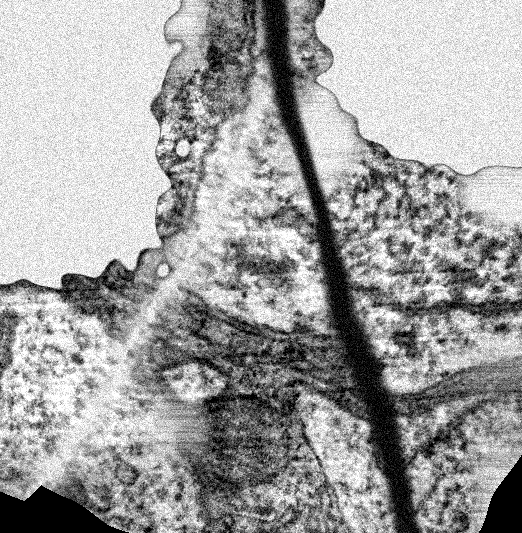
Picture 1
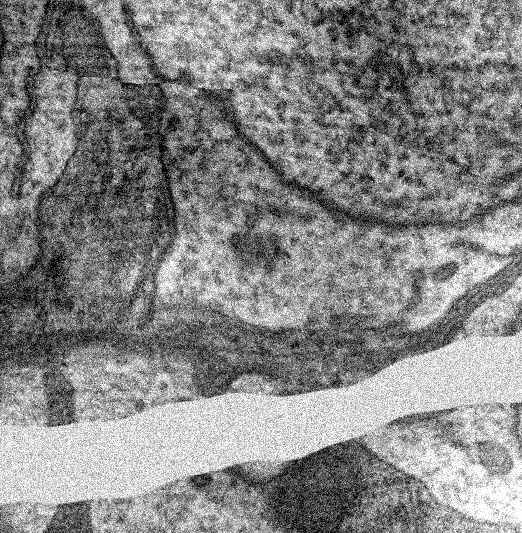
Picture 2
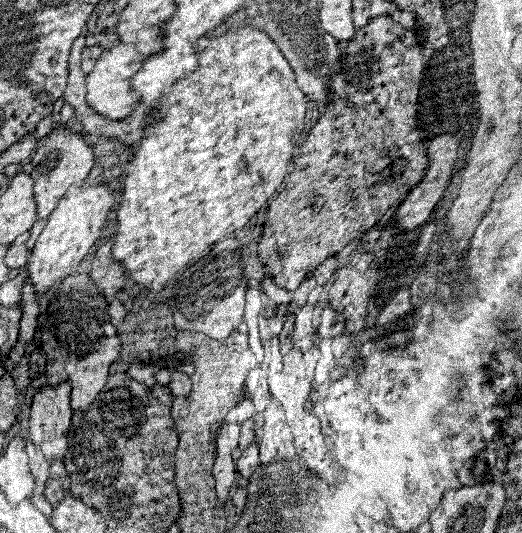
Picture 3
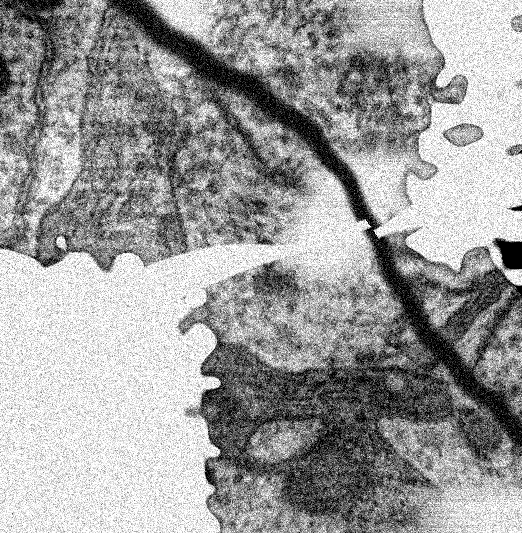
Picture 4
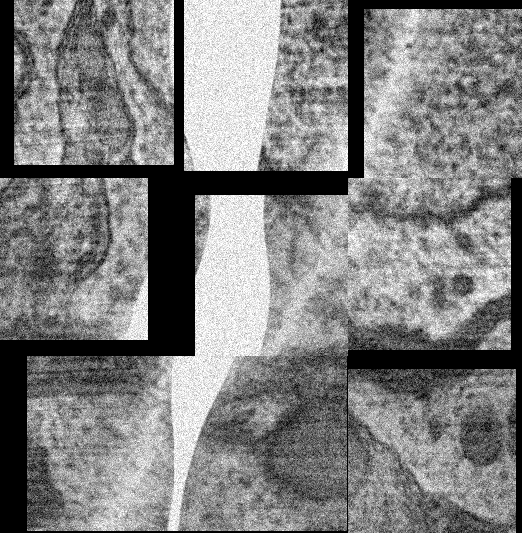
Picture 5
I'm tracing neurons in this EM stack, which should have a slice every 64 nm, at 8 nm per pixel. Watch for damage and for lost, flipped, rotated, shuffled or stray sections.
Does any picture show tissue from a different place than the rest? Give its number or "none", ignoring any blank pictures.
3

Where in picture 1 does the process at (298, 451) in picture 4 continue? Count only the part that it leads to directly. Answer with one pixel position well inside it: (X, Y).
(192, 384)

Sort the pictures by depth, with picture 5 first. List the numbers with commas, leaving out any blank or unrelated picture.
5, 1, 2, 4

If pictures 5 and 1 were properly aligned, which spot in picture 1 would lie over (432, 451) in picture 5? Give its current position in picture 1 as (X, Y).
(367, 483)

